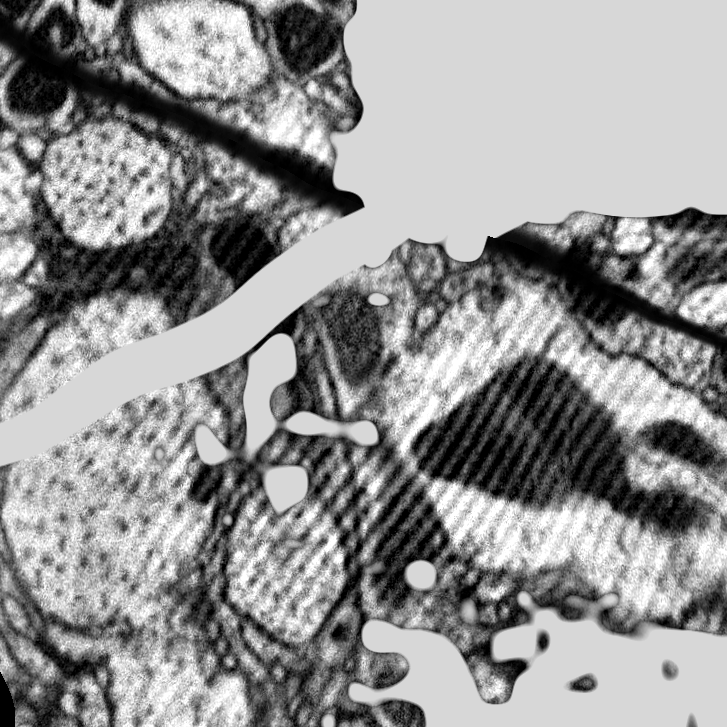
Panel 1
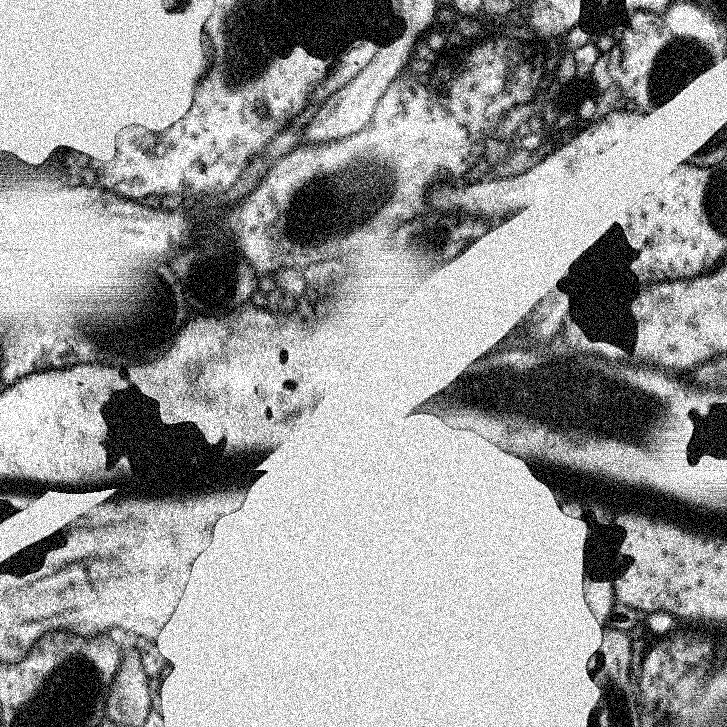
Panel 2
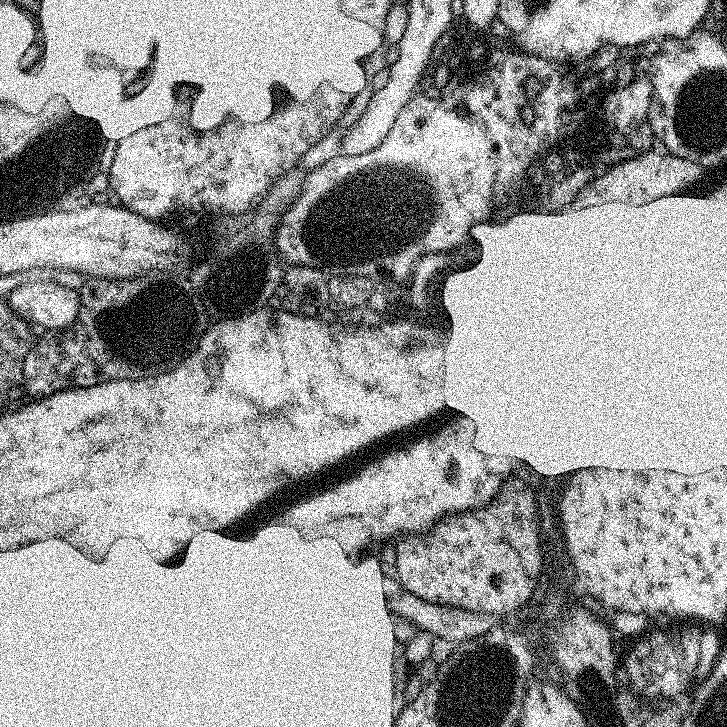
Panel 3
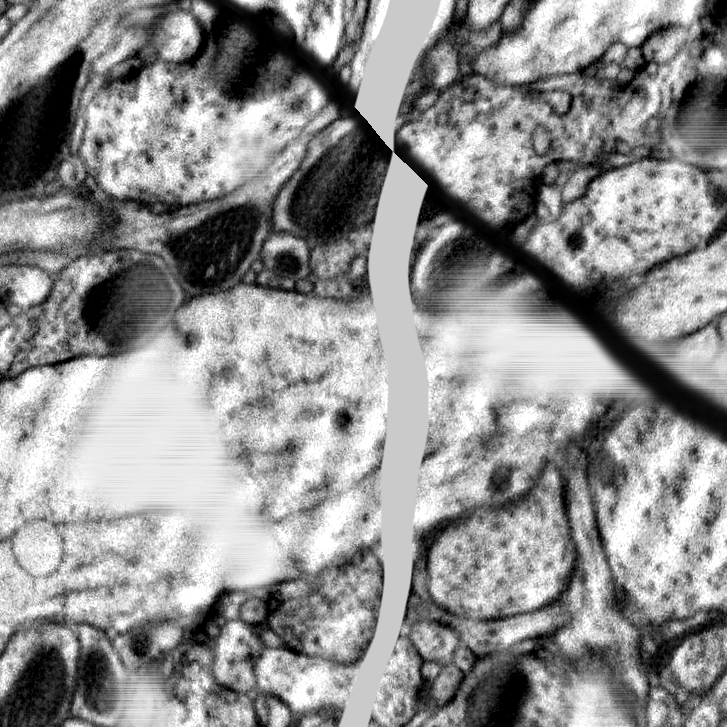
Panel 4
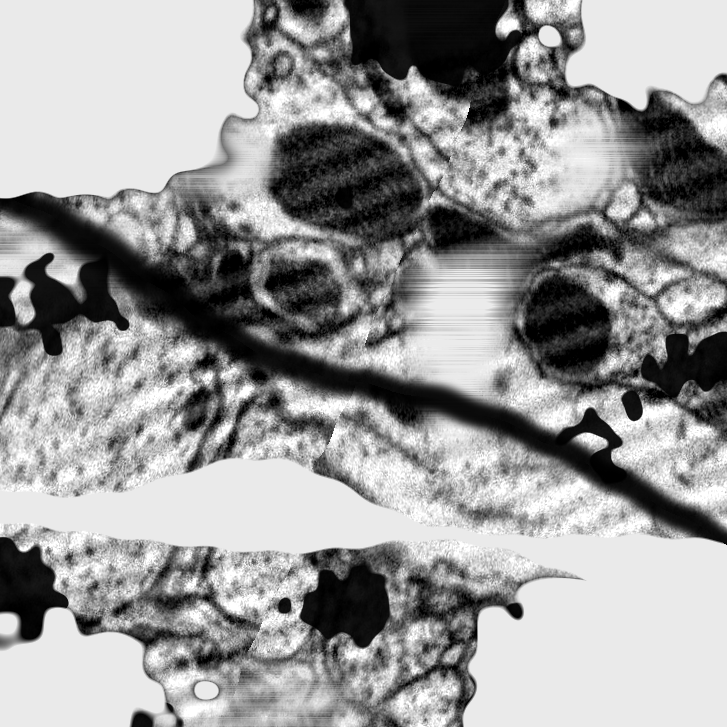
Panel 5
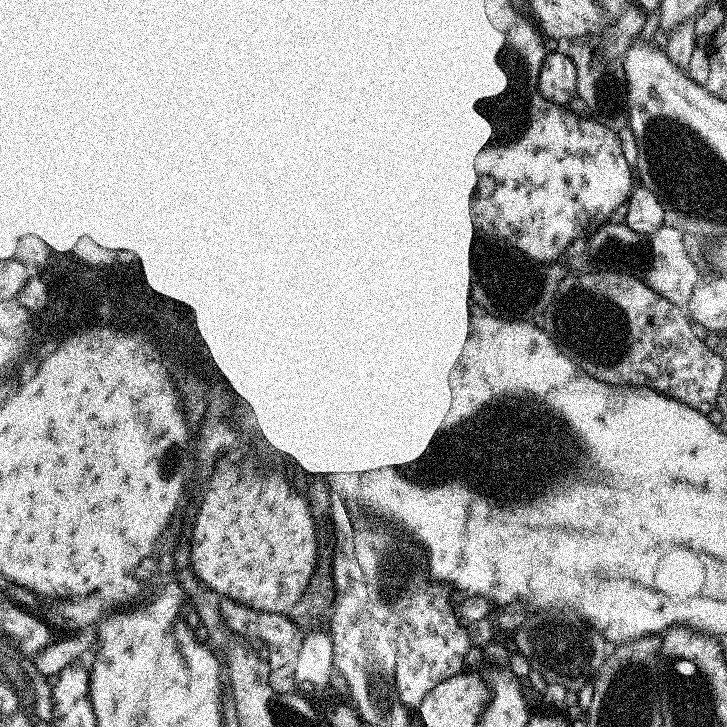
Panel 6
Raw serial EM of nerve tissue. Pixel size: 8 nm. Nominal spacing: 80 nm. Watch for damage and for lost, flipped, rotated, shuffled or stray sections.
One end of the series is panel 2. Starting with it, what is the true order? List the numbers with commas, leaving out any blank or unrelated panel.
2, 3, 4, 5, 6, 1

